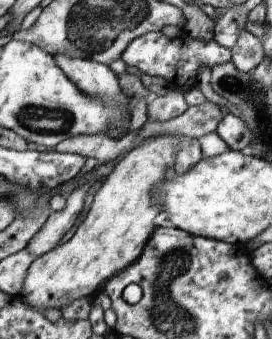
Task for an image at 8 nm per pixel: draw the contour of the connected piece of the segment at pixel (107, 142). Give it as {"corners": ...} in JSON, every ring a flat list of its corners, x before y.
{"corners":[[131,131,122,138,113,138,104,133,79,135,70,137,57,144,55,151,82,155,84,158,93,157,99,165,117,160,123,156,136,142,138,131]]}

